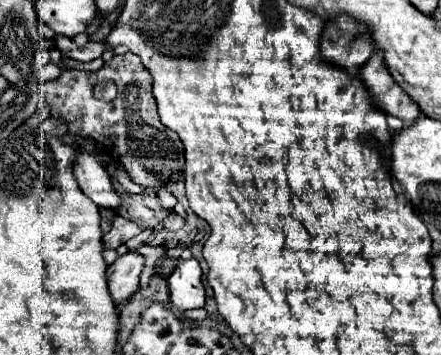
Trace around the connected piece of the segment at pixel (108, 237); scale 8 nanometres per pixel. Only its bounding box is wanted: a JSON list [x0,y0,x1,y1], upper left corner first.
[104,215,140,249]

